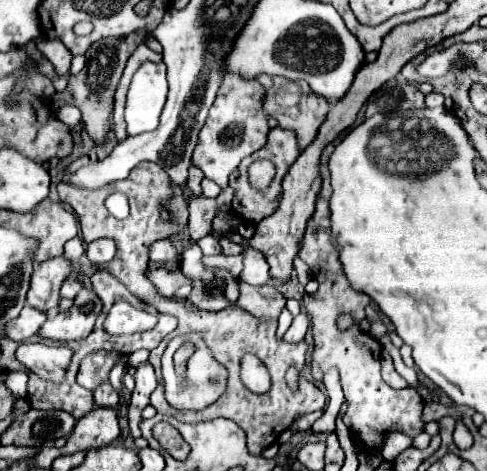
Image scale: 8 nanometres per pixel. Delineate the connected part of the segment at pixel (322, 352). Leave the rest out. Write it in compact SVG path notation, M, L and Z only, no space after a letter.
M329 171L323 175L323 189L317 199L317 209L313 217L307 223L303 247L299 251L299 257L311 267L313 277L319 283L319 291L315 295L309 295L303 299L303 305L311 317L313 325L313 339L315 339L315 351L313 351L313 363L311 371L317 381L323 379L323 373L329 367L337 367L341 375L341 385L345 393L345 401L349 403L347 413L343 415L343 423L347 427L353 427L351 433L357 441L361 441L363 453L379 453L383 447L383 441L393 431L403 431L411 437L419 435L423 431L421 421L421 409L423 409L423 397L413 389L391 389L381 379L381 345L371 335L363 335L359 327L351 327L349 331L339 331L335 325L335 319L339 313L351 313L357 319L365 319L365 307L369 305L369 297L365 293L359 293L357 289L351 289L351 283L347 281L347 275L343 273L343 265L339 261L337 247L331 243L331 211L329 211L329 197L331 197L331 179Z

